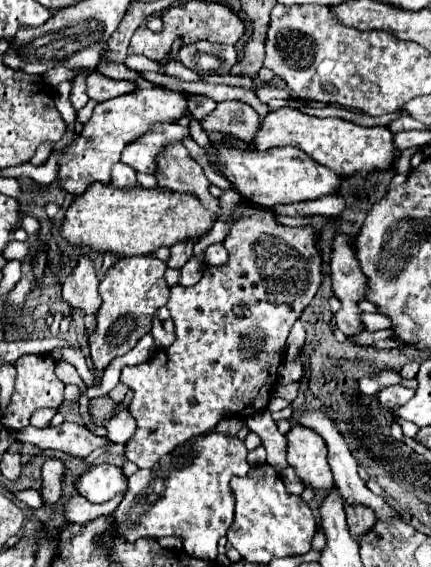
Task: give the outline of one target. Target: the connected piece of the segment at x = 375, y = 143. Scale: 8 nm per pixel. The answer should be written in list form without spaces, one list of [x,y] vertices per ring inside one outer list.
[[[280,107],[276,111],[270,111],[262,119],[262,125],[254,137],[254,149],[270,149],[284,145],[292,145],[306,151],[308,155],[312,155],[312,159],[324,163],[326,167],[332,167],[340,175],[362,173],[366,177],[374,169],[388,169],[394,159],[394,141],[388,127],[360,127],[338,117],[320,119],[292,107]]]

